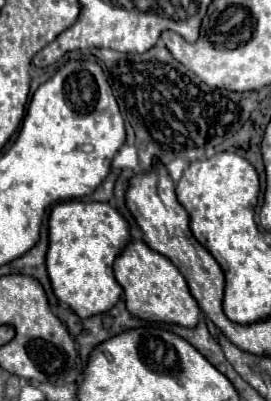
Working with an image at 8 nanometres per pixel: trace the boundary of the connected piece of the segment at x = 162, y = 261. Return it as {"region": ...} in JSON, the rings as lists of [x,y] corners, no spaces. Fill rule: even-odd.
{"region":[[[129,241],[115,259],[113,271],[119,285],[125,289],[125,301],[131,315],[151,321],[177,323],[183,327],[195,327],[199,323],[197,301],[191,297],[179,269],[165,255],[149,249],[143,241]]]}

